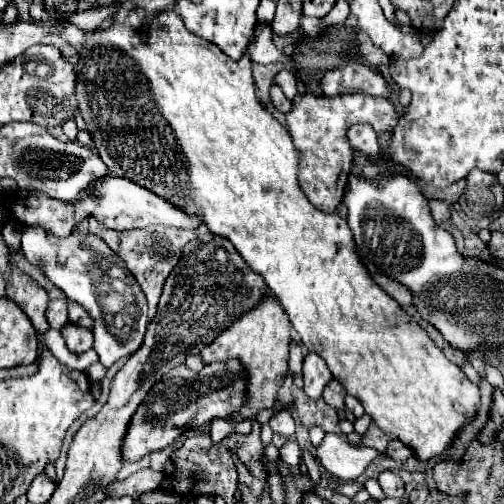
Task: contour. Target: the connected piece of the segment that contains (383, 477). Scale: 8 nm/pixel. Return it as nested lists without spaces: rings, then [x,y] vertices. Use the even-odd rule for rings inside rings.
[[[389,470],[381,472],[379,474],[379,484],[381,484],[383,492],[387,494],[387,498],[401,498],[405,494],[405,484],[395,472],[389,472]]]

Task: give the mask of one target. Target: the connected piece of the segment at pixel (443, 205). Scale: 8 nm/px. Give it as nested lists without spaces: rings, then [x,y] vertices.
[[[429,200],[429,204],[431,204],[431,214],[437,222],[451,220],[451,206],[445,200]]]

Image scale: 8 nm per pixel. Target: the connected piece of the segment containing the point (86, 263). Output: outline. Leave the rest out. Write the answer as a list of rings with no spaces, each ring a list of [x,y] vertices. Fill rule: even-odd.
[[[41,228],[23,230],[23,254],[33,266],[41,266],[47,278],[63,290],[63,294],[81,304],[95,320],[93,326],[93,350],[103,366],[113,366],[119,358],[131,356],[143,344],[147,330],[147,298],[125,268],[125,262],[97,236],[73,232],[67,238],[45,234]],[[117,272],[127,272],[127,284],[117,280]]]

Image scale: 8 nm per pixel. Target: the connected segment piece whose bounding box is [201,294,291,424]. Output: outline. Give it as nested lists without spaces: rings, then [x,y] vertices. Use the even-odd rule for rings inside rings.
[[[271,294],[265,296],[251,312],[245,312],[239,320],[235,320],[229,328],[225,328],[209,346],[201,350],[201,356],[205,364],[217,362],[217,360],[229,360],[239,358],[247,372],[249,372],[249,384],[247,384],[247,404],[243,404],[241,412],[231,418],[233,424],[251,418],[265,408],[271,408],[275,402],[275,396],[283,384],[283,378],[289,372],[289,344],[291,344],[291,322],[285,316],[285,310],[281,308],[279,300],[275,300]]]

